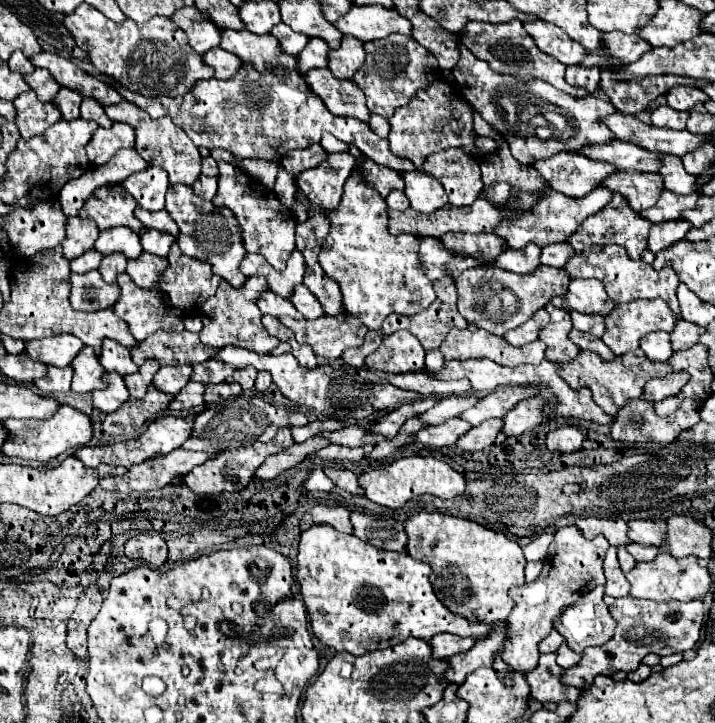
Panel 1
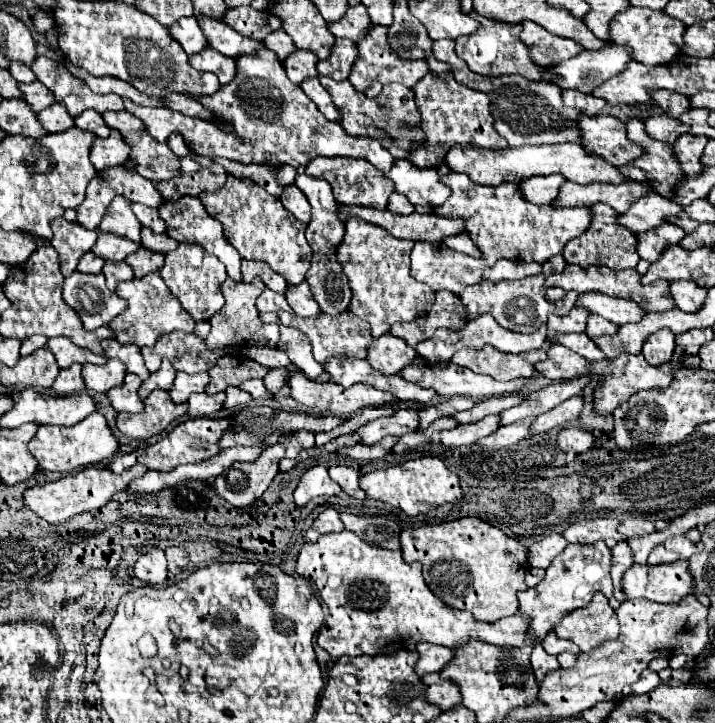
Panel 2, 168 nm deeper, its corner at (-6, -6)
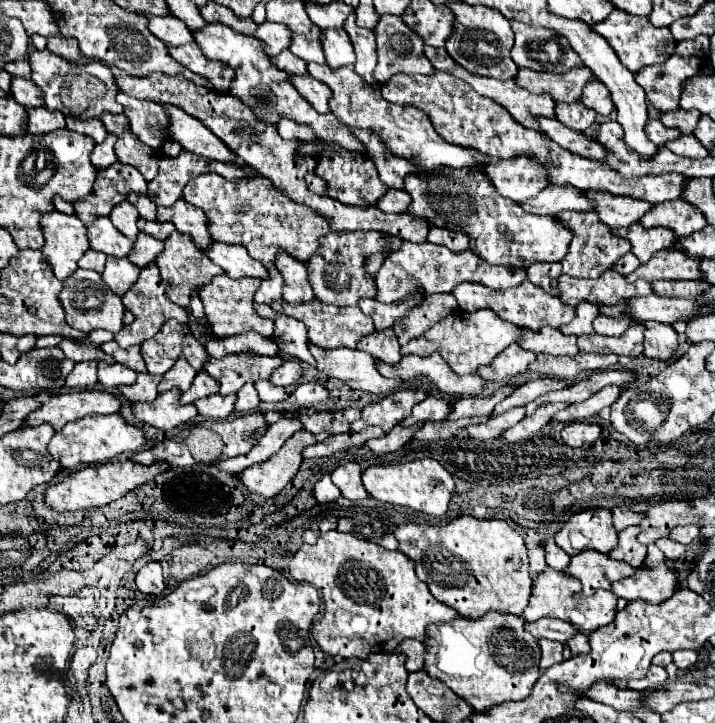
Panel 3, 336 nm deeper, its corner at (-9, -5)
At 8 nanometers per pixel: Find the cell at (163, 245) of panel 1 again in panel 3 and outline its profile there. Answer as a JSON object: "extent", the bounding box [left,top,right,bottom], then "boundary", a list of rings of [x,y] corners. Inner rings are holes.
{"extent":[139,218,175,240],"boundary":[[[139,218],[139,230],[157,240],[167,240],[171,232],[175,230],[175,226],[171,226],[171,222],[149,222],[149,220]]]}

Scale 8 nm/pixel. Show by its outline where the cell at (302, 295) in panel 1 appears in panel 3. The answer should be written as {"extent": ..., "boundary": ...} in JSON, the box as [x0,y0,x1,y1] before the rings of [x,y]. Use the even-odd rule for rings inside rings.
{"extent":[277,254,315,304],"boundary":[[[279,254],[277,268],[283,274],[285,288],[283,288],[283,298],[291,304],[297,302],[309,302],[315,298],[311,282],[307,278],[307,266],[289,254]]]}

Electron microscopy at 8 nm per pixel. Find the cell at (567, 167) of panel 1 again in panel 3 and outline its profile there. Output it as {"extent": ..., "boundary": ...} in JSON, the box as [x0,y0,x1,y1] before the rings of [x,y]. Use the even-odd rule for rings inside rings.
{"extent":[487,156,549,202],"boundary":[[[519,156],[507,162],[499,162],[493,158],[487,176],[491,178],[499,194],[515,202],[535,198],[539,190],[543,190],[549,184],[547,170],[543,166],[535,166],[535,160],[527,156]]]}

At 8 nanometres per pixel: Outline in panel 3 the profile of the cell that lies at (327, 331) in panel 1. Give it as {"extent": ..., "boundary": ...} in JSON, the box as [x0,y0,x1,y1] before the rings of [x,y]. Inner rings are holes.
{"extent":[271,300,375,350],"boundary":[[[281,300],[281,302],[273,302],[271,304],[279,314],[287,314],[291,318],[297,318],[301,320],[307,330],[309,330],[309,340],[315,344],[315,346],[321,346],[325,350],[333,350],[333,348],[339,348],[339,346],[345,346],[345,348],[355,348],[357,342],[365,336],[369,336],[375,328],[373,328],[373,322],[367,314],[361,312],[359,306],[347,306],[347,308],[337,308],[337,306],[329,306],[329,304],[323,304],[319,300],[315,302],[305,302],[305,304],[299,304],[299,306],[291,306],[289,302]]]}

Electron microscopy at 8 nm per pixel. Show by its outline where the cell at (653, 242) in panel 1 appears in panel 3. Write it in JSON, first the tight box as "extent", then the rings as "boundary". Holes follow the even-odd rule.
{"extent":[625,222,677,262],"boundary":[[[641,222],[631,224],[625,230],[625,238],[631,242],[631,252],[641,260],[647,262],[657,250],[669,248],[671,244],[677,242],[677,236],[671,228],[655,226],[655,228],[645,228]]]}

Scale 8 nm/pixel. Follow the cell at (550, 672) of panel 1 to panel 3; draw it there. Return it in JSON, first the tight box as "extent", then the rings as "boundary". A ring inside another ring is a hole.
{"extent":[539,638,563,670],"boundary":[[[541,638],[539,646],[541,646],[541,654],[543,654],[541,664],[539,664],[541,670],[547,670],[549,666],[563,662],[563,644],[561,642],[551,642],[551,640]]]}

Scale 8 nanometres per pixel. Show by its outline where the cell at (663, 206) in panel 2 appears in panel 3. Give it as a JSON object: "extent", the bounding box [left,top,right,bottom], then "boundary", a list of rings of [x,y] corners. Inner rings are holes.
{"extent":[591,192,651,230],"boundary":[[[591,192],[591,198],[595,202],[595,210],[599,212],[599,218],[613,230],[627,228],[633,222],[639,222],[647,210],[651,210],[651,202],[637,200],[631,196],[615,196],[609,192]]]}

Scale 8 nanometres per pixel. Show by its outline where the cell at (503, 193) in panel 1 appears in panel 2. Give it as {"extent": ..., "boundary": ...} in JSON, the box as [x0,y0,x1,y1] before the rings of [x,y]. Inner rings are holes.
{"extent":[436,173,592,265],"boundary":[[[454,173],[442,179],[450,187],[450,197],[446,203],[436,207],[436,215],[462,219],[464,231],[482,251],[482,259],[492,265],[496,259],[510,259],[522,263],[544,263],[552,255],[562,253],[564,245],[580,237],[590,221],[592,213],[588,207],[550,207],[550,205],[534,205],[528,203],[514,183],[500,183],[496,187],[472,183],[466,175]]]}

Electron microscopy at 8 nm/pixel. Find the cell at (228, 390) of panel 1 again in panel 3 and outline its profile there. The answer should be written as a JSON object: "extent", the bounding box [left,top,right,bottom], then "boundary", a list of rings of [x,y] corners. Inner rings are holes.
{"extent":[235,382,259,412],"boundary":[[[247,382],[239,392],[237,392],[237,402],[235,402],[235,410],[237,412],[253,412],[259,406],[259,396],[257,390],[253,388],[251,382]]]}

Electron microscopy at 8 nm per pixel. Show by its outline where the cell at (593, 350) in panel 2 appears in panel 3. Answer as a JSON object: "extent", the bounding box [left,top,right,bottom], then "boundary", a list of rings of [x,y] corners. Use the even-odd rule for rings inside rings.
{"extent":[517,328,579,356],"boundary":[[[541,328],[539,332],[533,330],[523,330],[523,338],[517,342],[525,350],[531,350],[535,354],[555,354],[555,356],[577,356],[579,346],[577,346],[577,336],[565,336],[563,332],[555,328]]]}

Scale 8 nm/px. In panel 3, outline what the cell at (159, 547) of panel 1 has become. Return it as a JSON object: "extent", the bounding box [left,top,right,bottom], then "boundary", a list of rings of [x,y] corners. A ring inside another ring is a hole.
{"extent":[135,562,165,594],"boundary":[[[149,562],[145,564],[135,578],[135,584],[141,592],[145,594],[161,594],[165,584],[163,584],[163,574],[161,574],[161,564],[159,562]]]}

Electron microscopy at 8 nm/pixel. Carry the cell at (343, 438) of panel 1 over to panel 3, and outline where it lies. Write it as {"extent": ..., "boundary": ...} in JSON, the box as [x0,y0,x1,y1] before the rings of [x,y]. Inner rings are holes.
{"extent":[401,398,449,426],"boundary":[[[425,398],[423,402],[415,404],[415,410],[401,422],[401,426],[413,426],[413,424],[423,424],[423,422],[435,422],[435,420],[445,420],[449,408],[449,400],[439,400],[439,398]]]}

